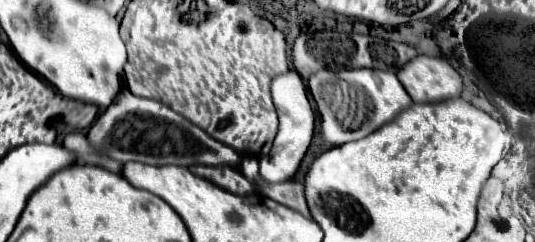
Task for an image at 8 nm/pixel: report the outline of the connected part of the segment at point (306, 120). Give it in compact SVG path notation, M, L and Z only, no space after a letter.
M294 70L286 72L284 76L276 76L272 80L272 100L274 100L274 106L278 112L280 126L278 126L278 134L274 138L270 154L260 160L260 176L268 184L280 184L280 182L292 180L292 176L296 174L296 170L310 146L310 140L314 136L314 112L310 108L308 96L306 96L304 82L302 82L300 74Z

